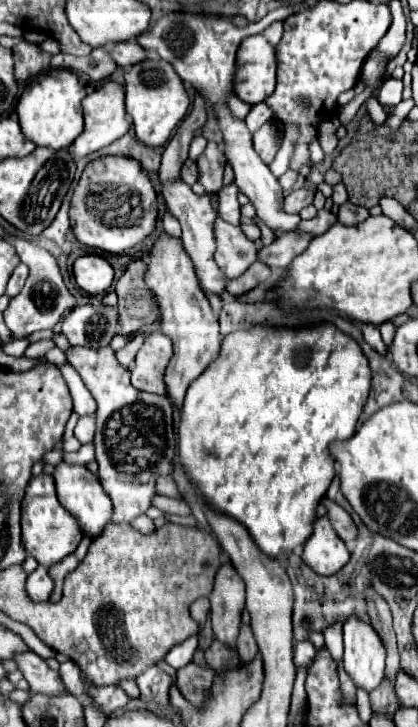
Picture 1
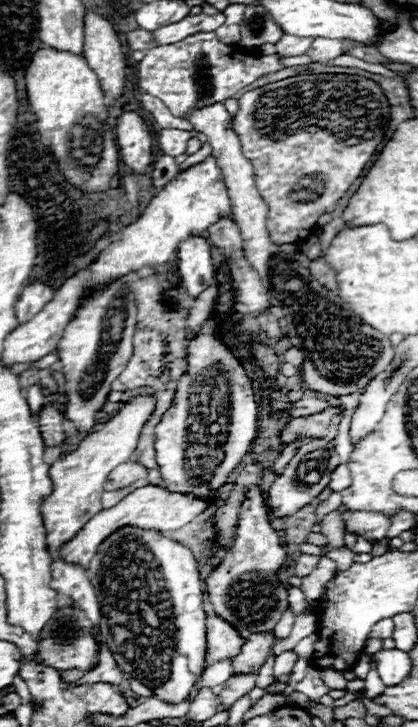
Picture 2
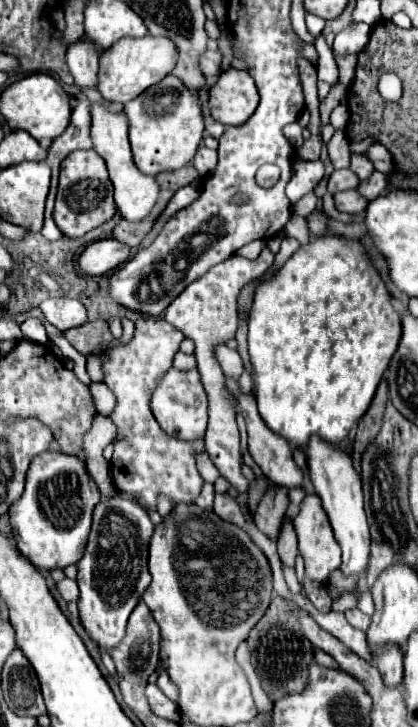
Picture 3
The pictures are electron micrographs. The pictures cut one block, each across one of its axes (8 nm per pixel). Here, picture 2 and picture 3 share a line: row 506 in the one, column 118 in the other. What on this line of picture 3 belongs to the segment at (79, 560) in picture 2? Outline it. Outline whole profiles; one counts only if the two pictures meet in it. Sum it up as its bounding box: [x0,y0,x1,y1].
[90,102,158,222]

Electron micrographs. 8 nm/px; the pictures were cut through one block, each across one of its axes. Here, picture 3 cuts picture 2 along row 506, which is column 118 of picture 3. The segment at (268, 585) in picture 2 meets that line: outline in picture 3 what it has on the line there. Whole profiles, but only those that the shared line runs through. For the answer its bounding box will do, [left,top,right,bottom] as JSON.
[80,238,130,276]

